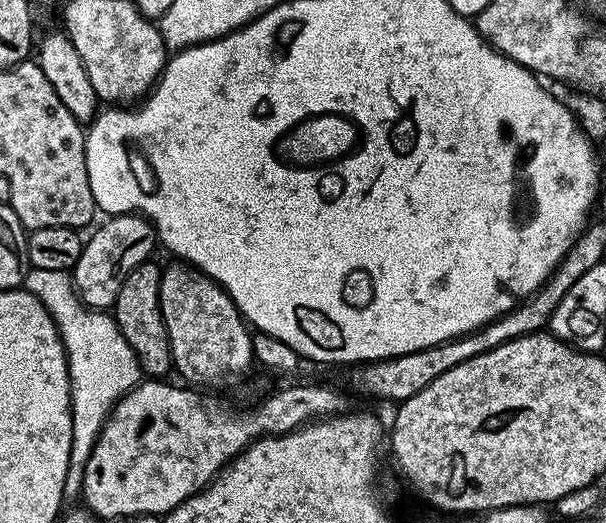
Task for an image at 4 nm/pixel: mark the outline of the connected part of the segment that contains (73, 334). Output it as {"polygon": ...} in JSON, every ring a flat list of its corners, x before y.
{"polygon":[[35,269,25,274,24,290,29,291,51,313,65,347,65,360,69,366,69,396,71,397,71,457,65,478,70,492,80,492,87,457,103,429,113,407,133,387,142,382,141,363,135,357,127,337,119,329,117,320,108,310,85,306,73,285,73,276,59,269]]}

